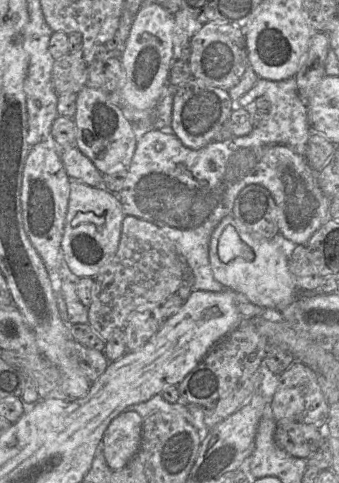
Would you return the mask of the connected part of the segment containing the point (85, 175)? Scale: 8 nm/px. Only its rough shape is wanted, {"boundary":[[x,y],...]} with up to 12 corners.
{"boundary":[[75,145],[61,149],[70,179],[103,186],[102,173]]}

